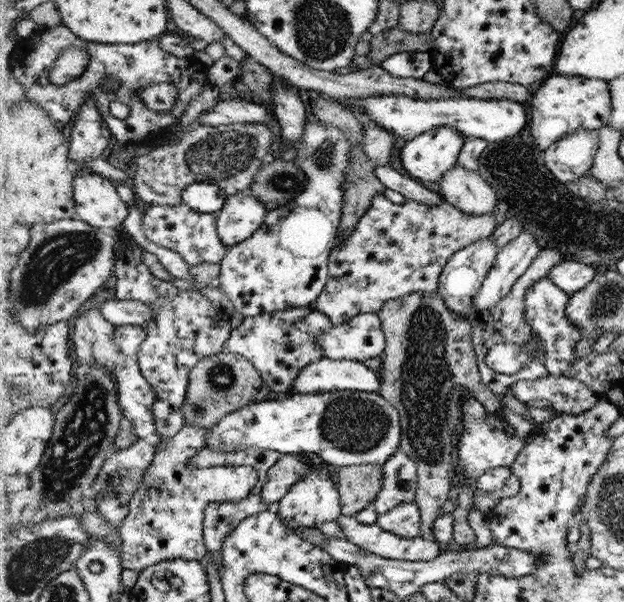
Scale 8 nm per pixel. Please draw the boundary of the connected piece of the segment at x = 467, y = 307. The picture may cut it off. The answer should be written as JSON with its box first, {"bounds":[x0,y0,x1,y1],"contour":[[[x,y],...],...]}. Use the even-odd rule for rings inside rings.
{"bounds":[436,235,500,316],"contour":[[[490,235],[483,240],[477,240],[475,244],[469,244],[469,247],[465,246],[451,257],[439,276],[439,287],[436,291],[444,298],[445,305],[449,310],[457,315],[466,316],[468,314],[474,307],[473,300],[483,287],[484,280],[495,267],[499,252],[500,248],[498,248],[494,237]]]}

